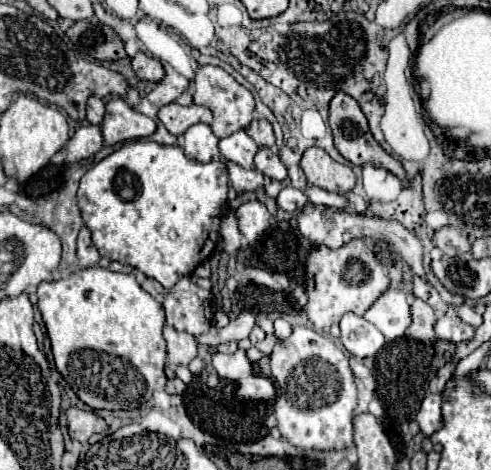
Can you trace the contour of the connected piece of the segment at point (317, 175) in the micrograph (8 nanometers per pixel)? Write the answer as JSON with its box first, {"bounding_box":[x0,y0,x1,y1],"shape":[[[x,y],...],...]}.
{"bounding_box":[300,148,356,194],"shape":[[[308,148],[300,164],[308,182],[322,190],[348,194],[356,184],[356,174],[352,168],[332,160],[322,148]]]}

